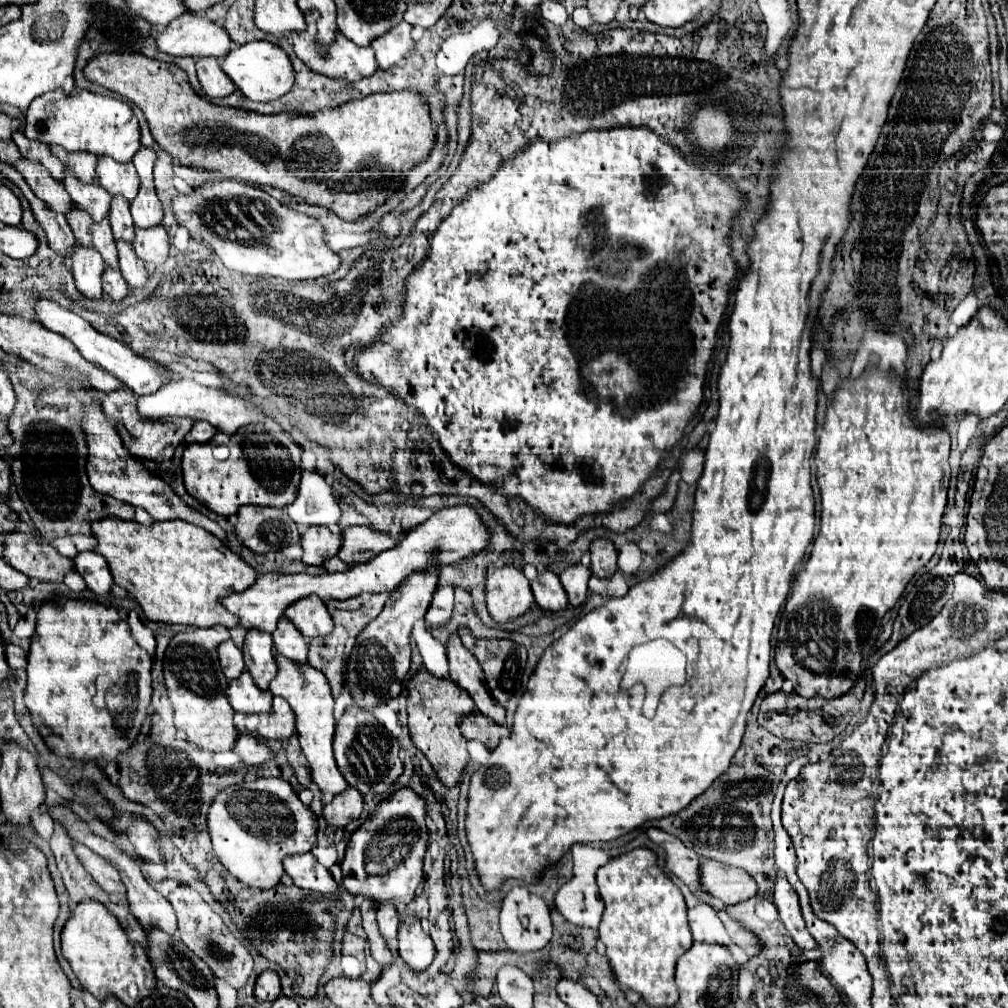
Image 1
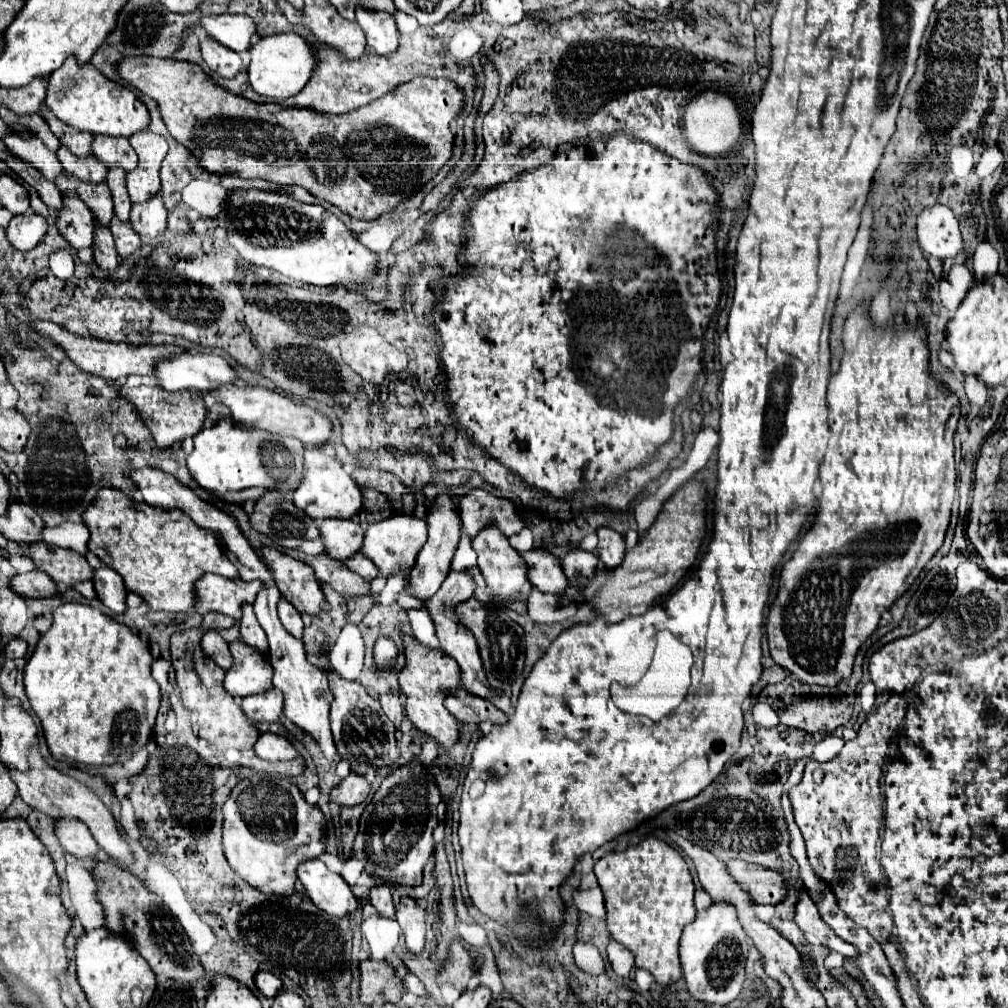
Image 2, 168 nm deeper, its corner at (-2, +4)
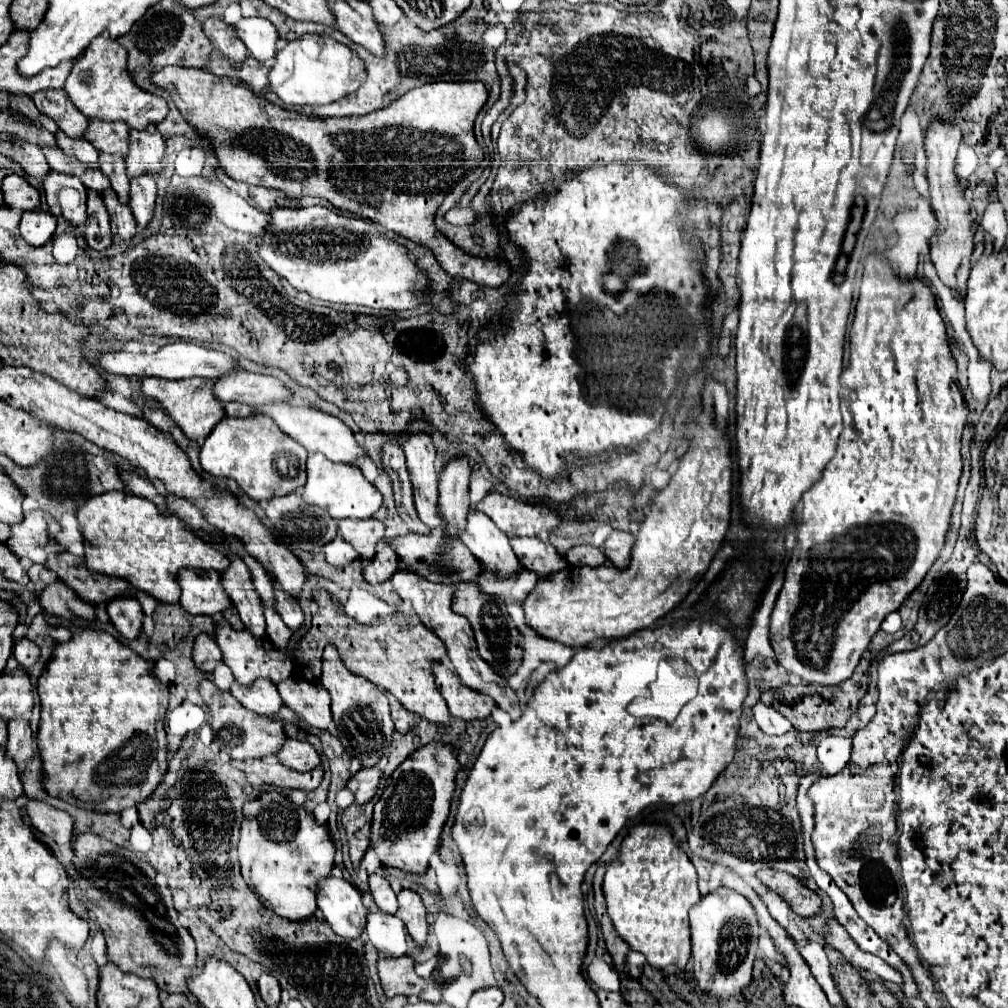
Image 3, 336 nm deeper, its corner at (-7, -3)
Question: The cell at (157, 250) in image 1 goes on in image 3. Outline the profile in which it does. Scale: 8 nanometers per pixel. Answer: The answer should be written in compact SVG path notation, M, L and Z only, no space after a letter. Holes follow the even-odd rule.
M140 174L130 180L130 208L138 226L146 226L154 214L156 180L152 174Z

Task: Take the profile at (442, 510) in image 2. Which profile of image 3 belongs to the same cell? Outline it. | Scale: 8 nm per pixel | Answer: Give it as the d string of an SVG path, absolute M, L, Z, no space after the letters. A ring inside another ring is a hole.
M456 456L442 466L438 508L444 518L444 526L462 528L466 524L466 512L470 510L468 482L470 466L466 456Z

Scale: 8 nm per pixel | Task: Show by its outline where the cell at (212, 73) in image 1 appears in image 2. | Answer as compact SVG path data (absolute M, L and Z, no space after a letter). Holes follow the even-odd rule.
M209 37L201 41L201 53L207 67L219 77L233 79L243 69L239 53L225 49L223 45L217 45L217 41L209 41Z

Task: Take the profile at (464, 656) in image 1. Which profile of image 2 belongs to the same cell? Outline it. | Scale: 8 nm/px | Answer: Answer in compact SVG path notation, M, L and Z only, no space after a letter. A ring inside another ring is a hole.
M451 571L449 577L443 581L441 589L439 589L429 601L425 601L425 605L427 605L427 609L429 609L429 615L431 615L433 623L435 623L435 627L437 627L437 639L439 639L439 643L441 643L441 651L447 653L449 657L453 657L453 659L459 663L459 667L461 667L461 683L463 683L463 687L465 687L469 693L473 693L473 695L477 695L477 697L481 697L481 699L491 701L495 707L499 707L503 713L507 713L509 707L511 707L511 701L507 699L505 693L495 691L495 689L487 683L485 669L483 669L483 663L481 663L481 657L479 657L477 641L475 641L473 633L471 633L469 629L465 629L465 627L459 623L457 615L455 615L455 607L457 607L461 601L467 601L467 599L473 595L473 589L475 589L475 583L473 583L473 579L471 579L469 573L455 573L455 571Z

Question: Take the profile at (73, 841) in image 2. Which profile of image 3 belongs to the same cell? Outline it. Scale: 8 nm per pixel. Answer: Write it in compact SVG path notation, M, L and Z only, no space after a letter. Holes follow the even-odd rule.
M26 800L24 810L26 810L26 816L30 818L30 824L38 828L42 834L50 836L56 844L72 842L74 822L66 812L38 800Z

